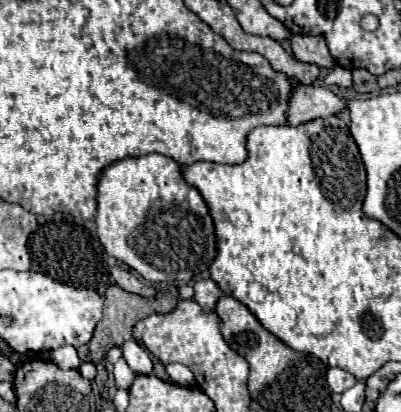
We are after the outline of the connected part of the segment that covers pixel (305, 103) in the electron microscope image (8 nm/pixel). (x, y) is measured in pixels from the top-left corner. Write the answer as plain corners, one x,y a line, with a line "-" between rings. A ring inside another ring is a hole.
293,84
293,92
287,104
287,124
299,126
315,118
327,118
337,114
345,104
323,86

